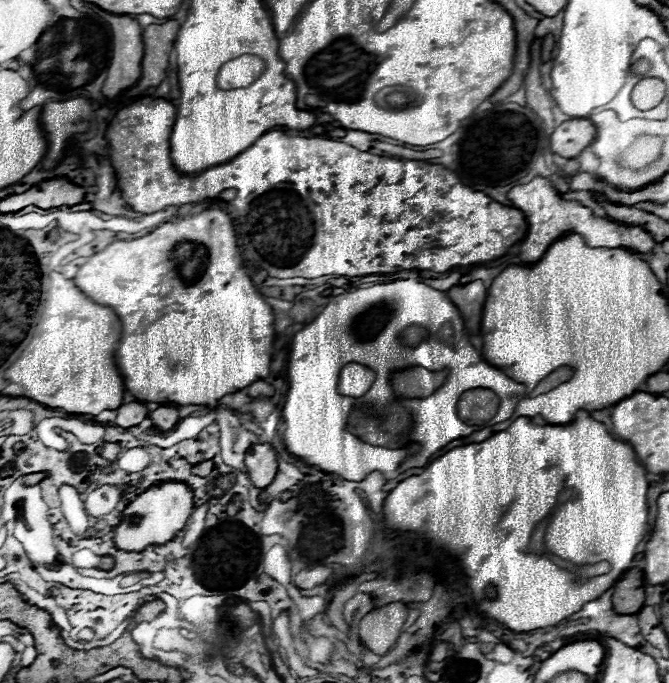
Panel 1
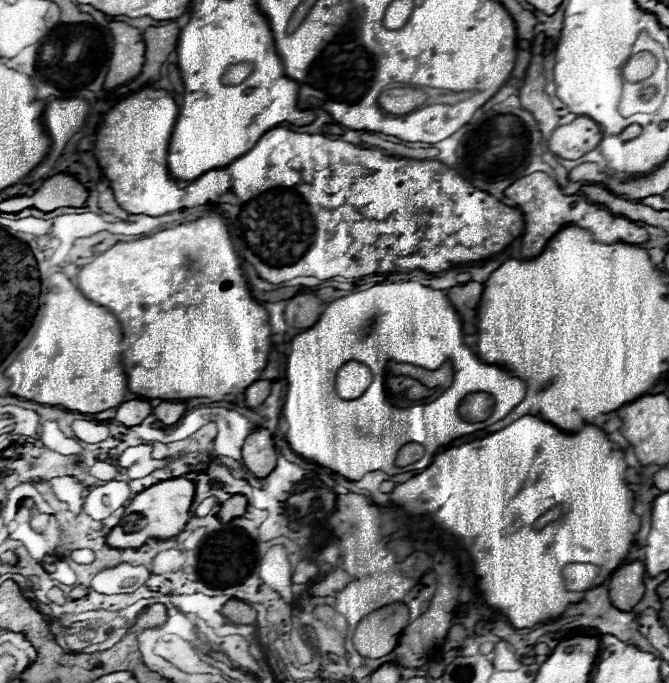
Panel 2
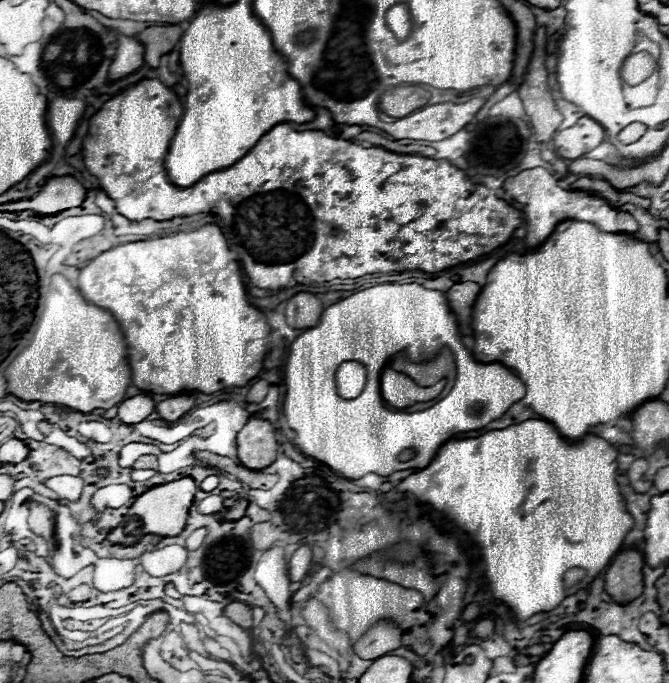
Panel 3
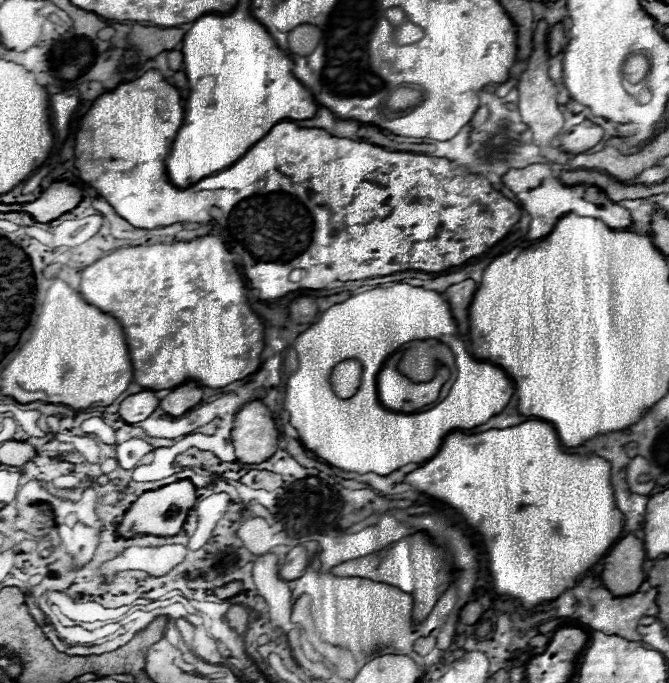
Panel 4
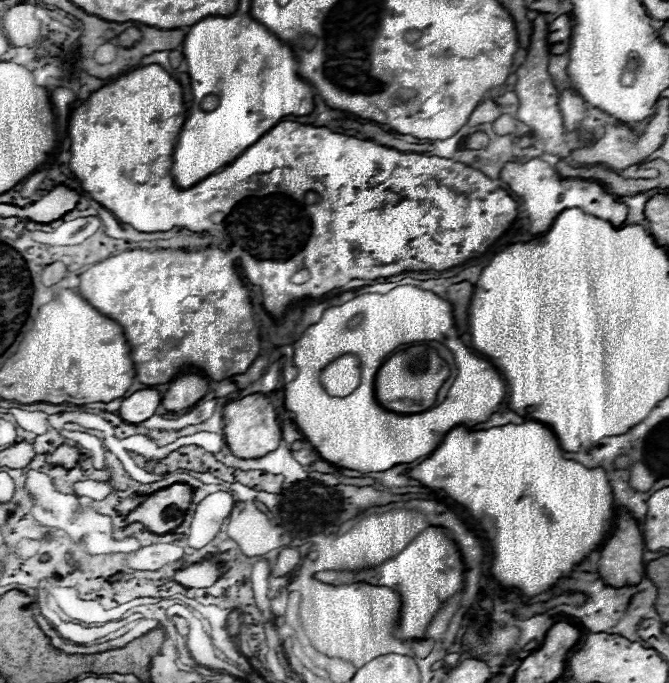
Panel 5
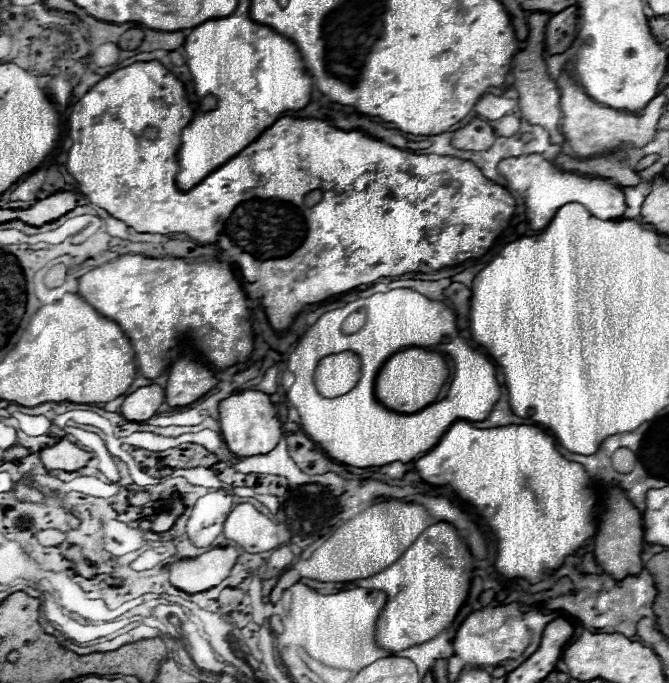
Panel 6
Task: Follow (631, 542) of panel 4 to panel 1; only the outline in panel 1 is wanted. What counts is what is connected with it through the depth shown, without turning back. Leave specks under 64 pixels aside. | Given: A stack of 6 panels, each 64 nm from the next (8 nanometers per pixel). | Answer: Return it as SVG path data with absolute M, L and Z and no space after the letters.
M636 568L628 570L616 584L612 594L612 604L618 614L638 614L644 606L646 584L644 574Z

